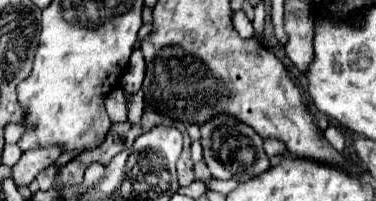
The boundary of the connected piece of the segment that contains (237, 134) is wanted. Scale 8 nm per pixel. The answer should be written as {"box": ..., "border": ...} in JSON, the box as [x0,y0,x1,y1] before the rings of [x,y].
{"box":[200,112,270,182],"border":[[[220,112],[212,116],[208,122],[200,126],[202,132],[202,150],[204,150],[204,160],[210,168],[210,174],[220,178],[220,180],[230,180],[236,178],[238,182],[246,182],[248,178],[254,178],[270,168],[270,160],[264,154],[262,148],[262,138],[250,128],[248,124],[236,120],[234,116]]]}

